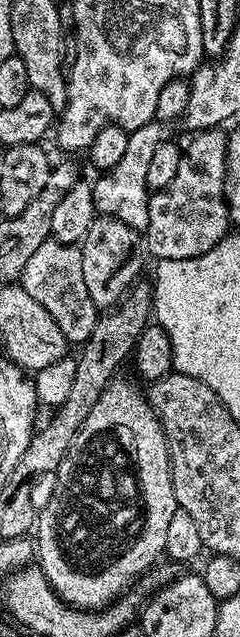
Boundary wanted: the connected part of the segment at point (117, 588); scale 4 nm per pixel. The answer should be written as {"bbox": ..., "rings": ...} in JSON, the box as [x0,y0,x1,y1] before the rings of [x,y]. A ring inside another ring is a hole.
{"bbox":[35,376,179,610],"rings":[[[124,376],[109,382],[95,408],[91,408],[87,420],[83,420],[53,480],[53,491],[45,506],[43,502],[40,507],[35,527],[35,554],[39,565],[51,588],[63,601],[79,610],[103,610],[126,593],[137,577],[138,581],[152,570],[164,555],[167,528],[171,516],[175,516],[179,509],[171,476],[167,436],[146,391],[128,382]]]}

